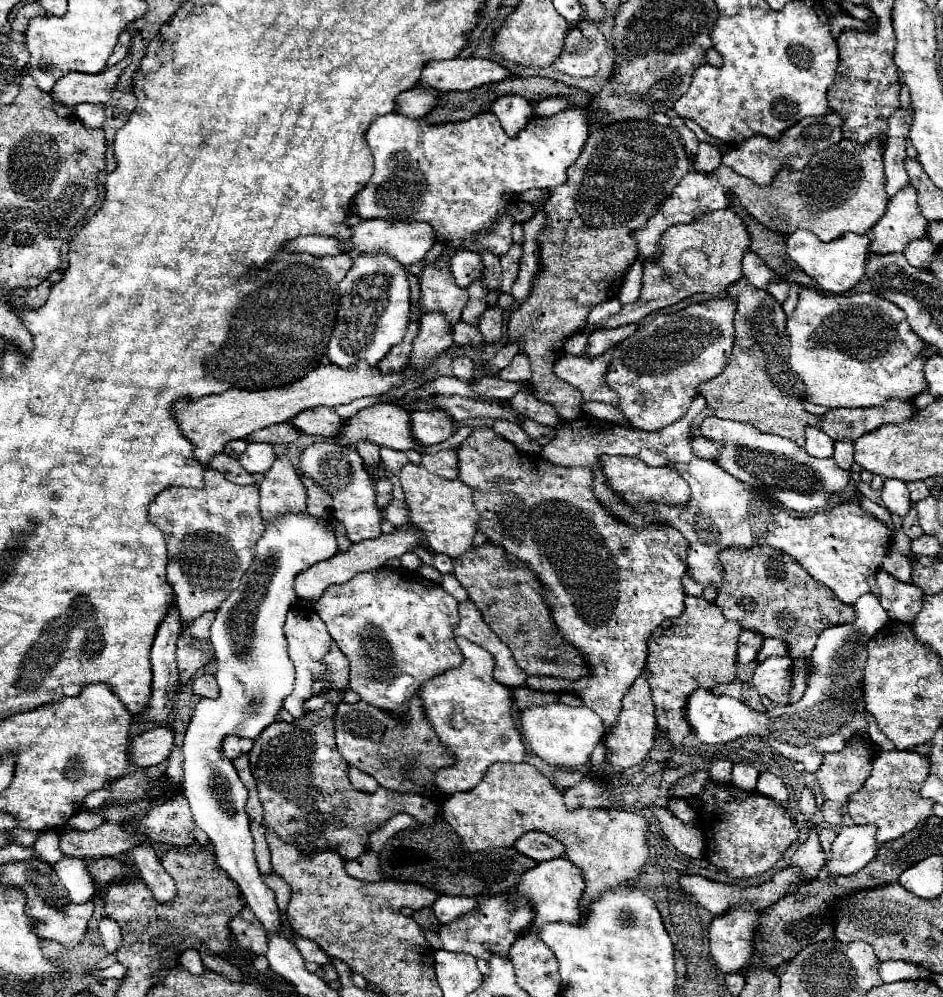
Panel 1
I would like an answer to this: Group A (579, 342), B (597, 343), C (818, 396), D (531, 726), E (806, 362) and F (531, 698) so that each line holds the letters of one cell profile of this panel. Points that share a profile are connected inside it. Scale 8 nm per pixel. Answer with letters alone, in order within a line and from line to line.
A
B
C E
D
F

